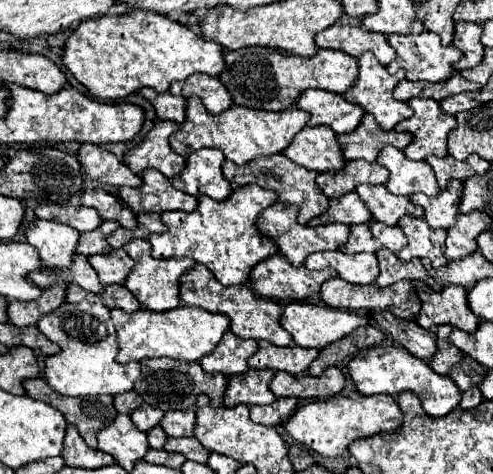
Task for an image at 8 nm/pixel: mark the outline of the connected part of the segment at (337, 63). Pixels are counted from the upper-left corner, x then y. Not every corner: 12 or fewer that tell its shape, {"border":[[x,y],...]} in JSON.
{"border":[[224,53],[234,105],[284,111],[306,89],[346,93],[356,59]]}

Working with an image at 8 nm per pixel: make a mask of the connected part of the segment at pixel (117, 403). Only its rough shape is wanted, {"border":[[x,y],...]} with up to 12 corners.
{"border":[[134,389],[116,395],[118,413],[132,413],[144,403]]}

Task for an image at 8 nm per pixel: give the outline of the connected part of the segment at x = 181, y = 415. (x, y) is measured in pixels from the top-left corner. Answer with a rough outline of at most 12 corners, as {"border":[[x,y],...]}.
{"border":[[194,409],[168,411],[160,427],[168,437],[192,435]]}

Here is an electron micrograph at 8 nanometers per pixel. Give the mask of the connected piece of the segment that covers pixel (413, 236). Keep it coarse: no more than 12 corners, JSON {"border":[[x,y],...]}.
{"border":[[408,217],[398,227],[408,245],[400,261],[428,257],[434,267],[444,257],[446,231],[432,229],[424,219]]}

